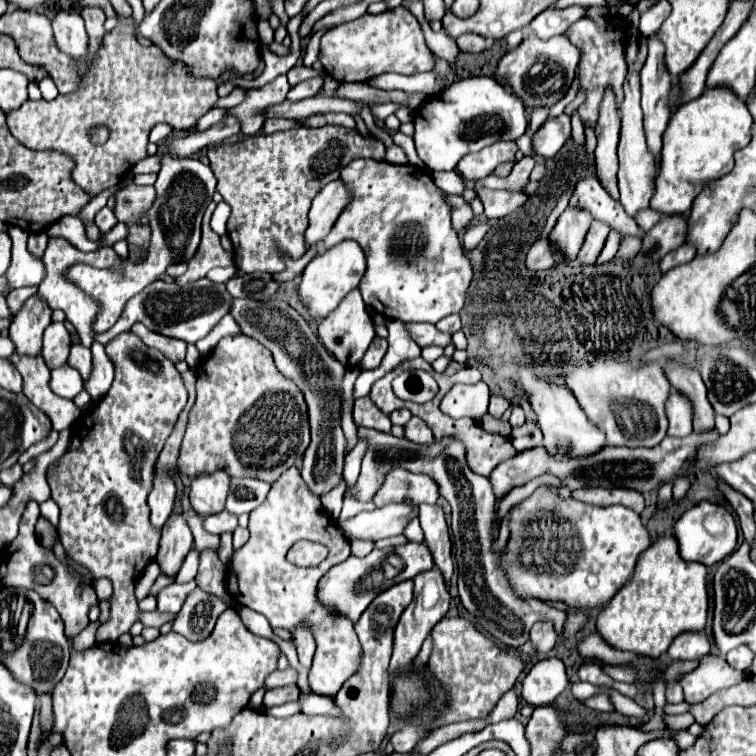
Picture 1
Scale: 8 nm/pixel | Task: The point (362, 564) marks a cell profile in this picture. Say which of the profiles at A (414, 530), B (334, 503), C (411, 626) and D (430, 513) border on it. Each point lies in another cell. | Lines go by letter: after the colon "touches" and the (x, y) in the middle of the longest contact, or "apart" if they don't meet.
A: touches (416, 541)
B: apart
C: touches (421, 572)
D: touches (430, 552)

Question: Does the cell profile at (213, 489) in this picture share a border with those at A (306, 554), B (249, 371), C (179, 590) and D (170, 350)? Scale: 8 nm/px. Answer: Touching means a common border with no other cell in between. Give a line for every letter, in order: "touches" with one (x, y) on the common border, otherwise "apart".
A: apart
B: touches (211, 472)
C: apart
D: apart

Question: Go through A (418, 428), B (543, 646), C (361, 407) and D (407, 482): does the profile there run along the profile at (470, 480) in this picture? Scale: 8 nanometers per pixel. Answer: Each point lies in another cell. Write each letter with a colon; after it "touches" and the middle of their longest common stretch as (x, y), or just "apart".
A: touches (418, 443)
B: touches (552, 628)
C: touches (371, 428)
D: touches (409, 471)

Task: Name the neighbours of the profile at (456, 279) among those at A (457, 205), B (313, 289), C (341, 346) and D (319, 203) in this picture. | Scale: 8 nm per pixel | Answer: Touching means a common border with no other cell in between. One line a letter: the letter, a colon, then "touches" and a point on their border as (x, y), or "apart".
A: touches (450, 217)
B: touches (363, 253)
C: touches (361, 297)
D: touches (341, 210)

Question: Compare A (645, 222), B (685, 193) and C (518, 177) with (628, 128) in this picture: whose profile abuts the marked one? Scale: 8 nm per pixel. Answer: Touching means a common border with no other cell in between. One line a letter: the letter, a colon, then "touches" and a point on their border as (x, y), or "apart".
A: touches (640, 209)
B: touches (654, 184)
C: apart

